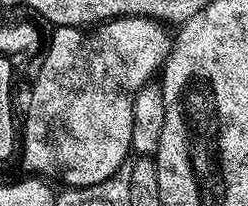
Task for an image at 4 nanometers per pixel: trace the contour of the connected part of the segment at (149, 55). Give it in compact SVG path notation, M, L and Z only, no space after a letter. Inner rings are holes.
M137 17L113 18L110 22L95 25L91 30L76 26L59 26L53 31L54 35L48 38L48 45L37 63L37 66L39 65L38 75L34 78L34 87L30 90L30 107L26 110L26 131L23 129L20 134L20 158L22 156L22 162L26 165L25 173L27 175L41 176L46 180L59 178L66 186L98 186L101 182L108 181L122 165L122 169L127 165L128 159L132 154L130 145L132 144L134 99L131 96L136 95L144 87L151 85L159 71L165 67L166 58L169 57L172 47L171 31L169 34L165 29L167 27L157 18Z

